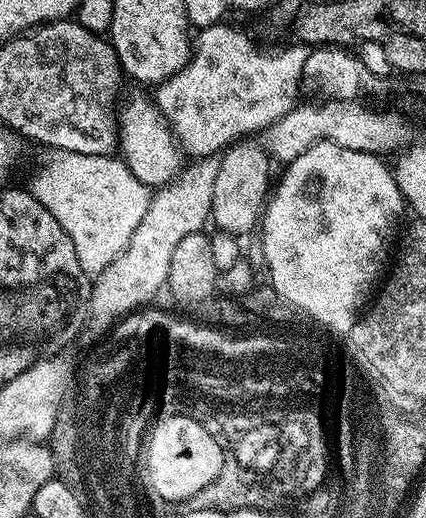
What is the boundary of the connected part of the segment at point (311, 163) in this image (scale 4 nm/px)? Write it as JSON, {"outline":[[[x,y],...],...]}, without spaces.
{"outline":[[[316,143],[308,152],[297,157],[282,170],[285,172],[281,175],[281,184],[278,187],[276,184],[272,188],[263,207],[263,218],[259,223],[259,231],[261,229],[259,240],[265,251],[264,266],[269,267],[269,279],[273,282],[274,289],[282,295],[281,299],[285,303],[289,301],[301,303],[301,307],[305,307],[305,311],[311,311],[315,318],[321,319],[323,325],[333,327],[333,331],[345,331],[345,327],[349,327],[349,319],[353,319],[354,308],[361,307],[361,299],[365,299],[365,291],[369,291],[371,286],[378,286],[377,274],[381,270],[382,274],[387,267],[387,259],[385,263],[385,239],[392,237],[393,226],[397,223],[397,214],[400,213],[401,207],[403,211],[403,200],[392,177],[392,172],[387,167],[385,169],[380,161],[382,160],[376,154],[343,148],[335,143]]]}

